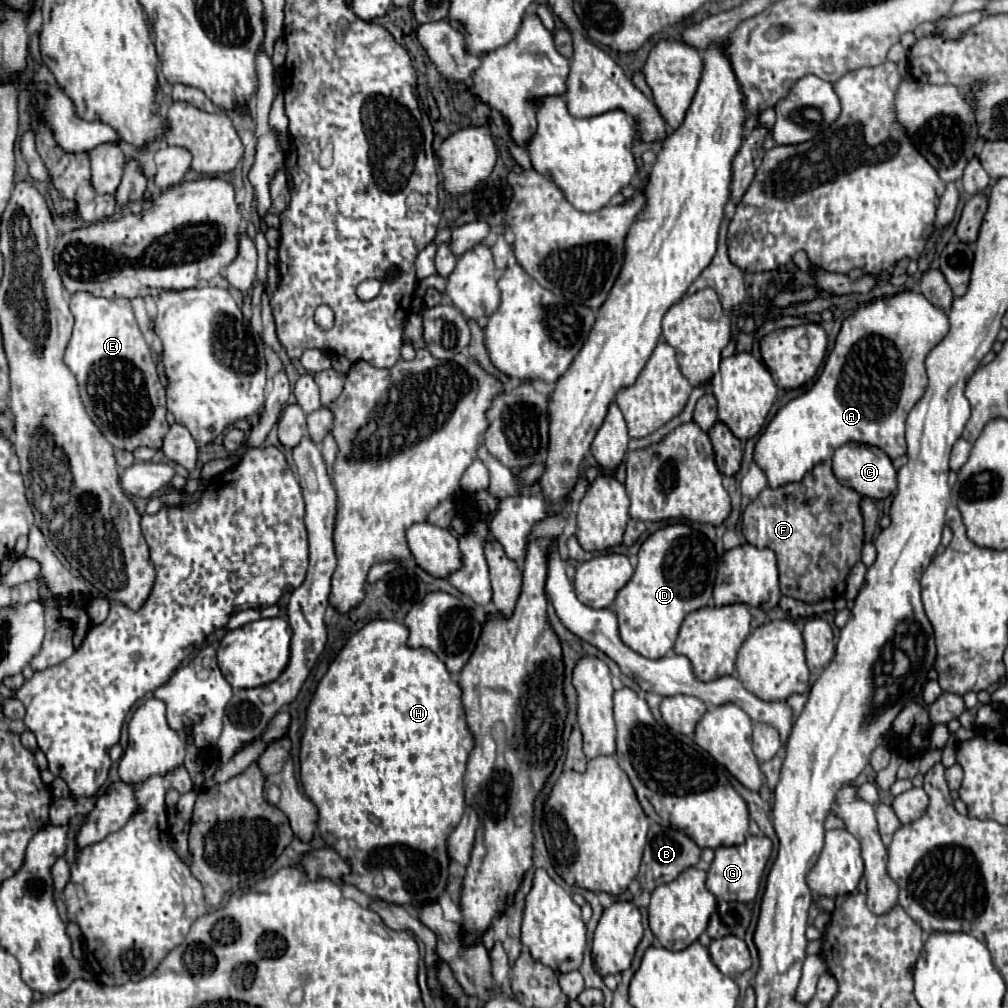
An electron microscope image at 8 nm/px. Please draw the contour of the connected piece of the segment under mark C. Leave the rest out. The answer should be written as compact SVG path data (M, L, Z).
M847 442L847 444L839 446L833 454L833 472L841 484L847 484L861 496L867 496L873 500L887 498L889 494L893 494L897 490L897 470L893 468L891 458L883 450L867 446L867 444Z

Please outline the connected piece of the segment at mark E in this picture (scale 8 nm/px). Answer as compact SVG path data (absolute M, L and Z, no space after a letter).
M75 292L71 296L71 314L75 326L63 362L77 378L89 418L119 450L133 452L141 446L159 450L169 430L165 420L165 388L131 304Z

